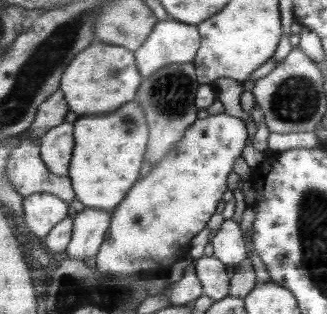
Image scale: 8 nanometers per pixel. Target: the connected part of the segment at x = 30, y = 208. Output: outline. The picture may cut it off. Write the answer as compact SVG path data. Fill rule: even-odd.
M49 192L25 197L25 209L26 223L41 240L70 216L70 202Z

